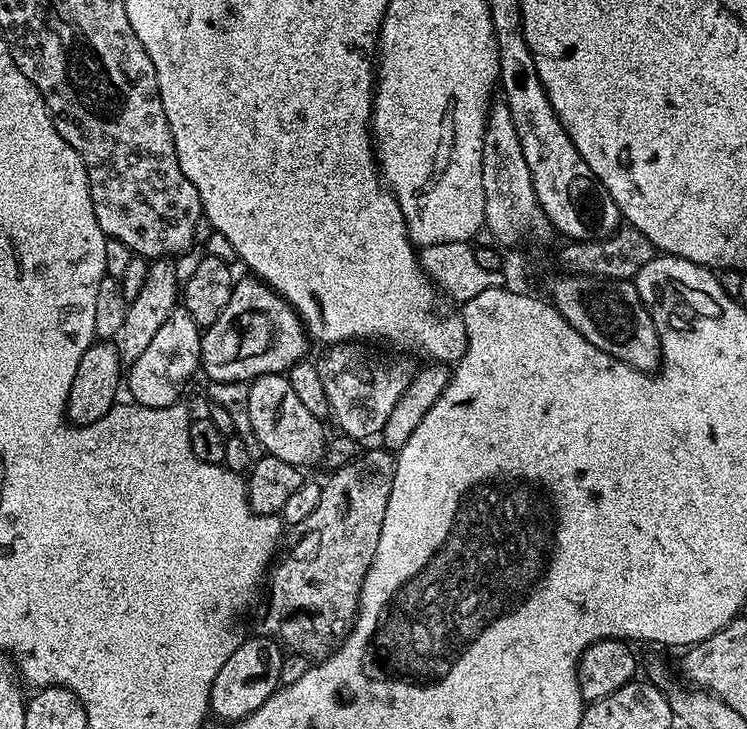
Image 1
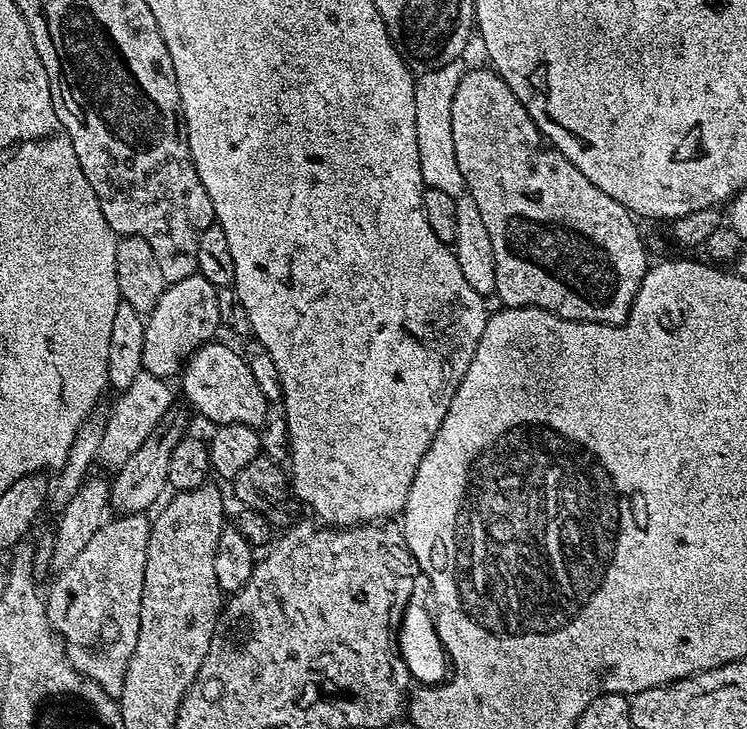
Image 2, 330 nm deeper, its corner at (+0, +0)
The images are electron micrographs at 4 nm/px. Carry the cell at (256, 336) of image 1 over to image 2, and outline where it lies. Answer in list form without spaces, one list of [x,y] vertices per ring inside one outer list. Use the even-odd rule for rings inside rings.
[[[165,415],[142,446],[115,469],[116,477],[111,477],[108,490],[108,502],[113,513],[120,516],[139,516],[147,513],[149,511],[147,508],[157,507],[156,499],[168,488],[170,454],[174,446],[178,446],[178,442],[184,439],[188,423],[187,415]]]

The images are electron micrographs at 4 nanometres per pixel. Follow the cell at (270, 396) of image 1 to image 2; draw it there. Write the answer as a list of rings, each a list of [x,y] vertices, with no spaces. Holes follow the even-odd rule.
[[[209,342],[188,357],[179,377],[184,387],[184,396],[193,404],[195,411],[210,418],[218,425],[241,424],[260,430],[270,415],[267,398],[254,382],[250,366],[246,366],[243,355],[228,344]]]

